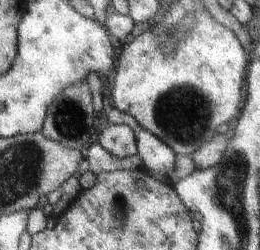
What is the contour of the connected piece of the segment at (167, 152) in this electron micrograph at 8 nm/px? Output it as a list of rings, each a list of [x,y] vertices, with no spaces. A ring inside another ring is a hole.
[[[143,128],[137,133],[139,139],[139,155],[145,162],[147,170],[154,173],[164,173],[172,180],[176,177],[176,167],[178,167],[178,153],[157,137],[152,131]]]

